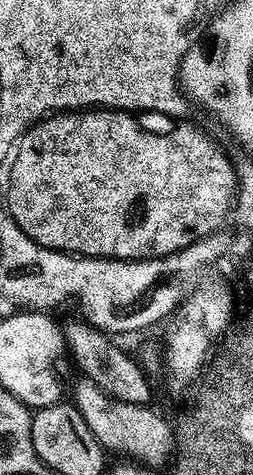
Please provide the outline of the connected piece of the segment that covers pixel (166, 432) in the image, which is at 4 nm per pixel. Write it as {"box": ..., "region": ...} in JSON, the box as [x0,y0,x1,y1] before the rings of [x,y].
{"box":[71,376,175,456],"region":[[[83,376],[77,377],[72,388],[71,405],[86,421],[87,427],[94,432],[94,436],[100,445],[107,451],[122,448],[130,453],[130,456],[140,456],[136,454],[166,454],[175,449],[174,431],[171,423],[164,420],[152,407],[146,404],[130,404],[120,401],[111,394],[105,393],[98,388],[93,381]]]}

